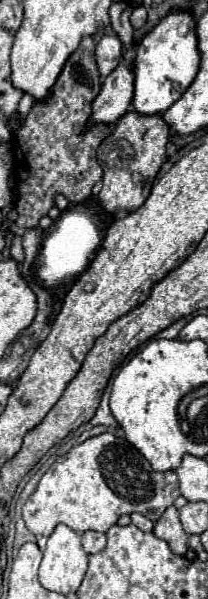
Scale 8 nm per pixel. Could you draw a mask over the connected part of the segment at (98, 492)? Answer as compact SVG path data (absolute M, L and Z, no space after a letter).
M100 434L76 444L48 468L38 488L26 500L22 518L32 534L42 536L50 536L56 524L66 524L78 534L86 530L108 532L122 514L140 512L156 522L178 496L178 476L174 470L154 472L130 442L114 434Z

